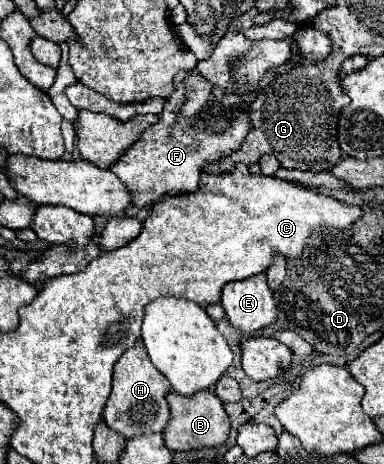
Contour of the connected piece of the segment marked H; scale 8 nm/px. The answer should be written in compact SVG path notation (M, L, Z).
M139 338L133 348L129 348L113 368L113 390L103 410L103 418L111 428L117 428L125 438L133 438L145 432L163 432L169 420L169 408L165 394L171 390L167 378L151 364L143 340Z

